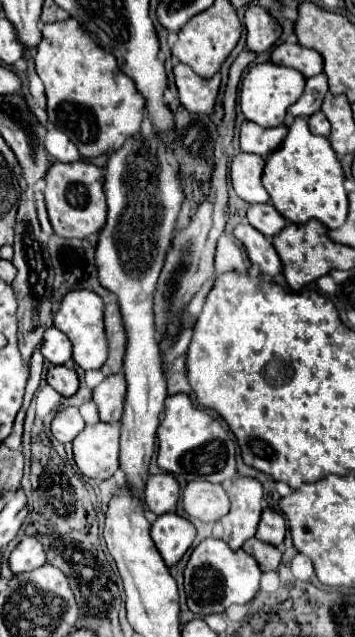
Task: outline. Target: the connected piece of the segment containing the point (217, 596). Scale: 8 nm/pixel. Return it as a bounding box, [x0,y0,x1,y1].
[185,538,261,616]

